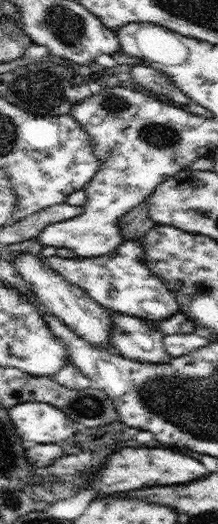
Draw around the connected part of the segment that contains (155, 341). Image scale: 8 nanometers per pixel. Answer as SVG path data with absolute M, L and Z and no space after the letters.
M114 311L110 313L119 314L119 316L112 316L114 321L112 334L110 334L110 345L114 354L141 362L171 362L172 356L168 354L162 341L164 334L156 327L155 321Z

